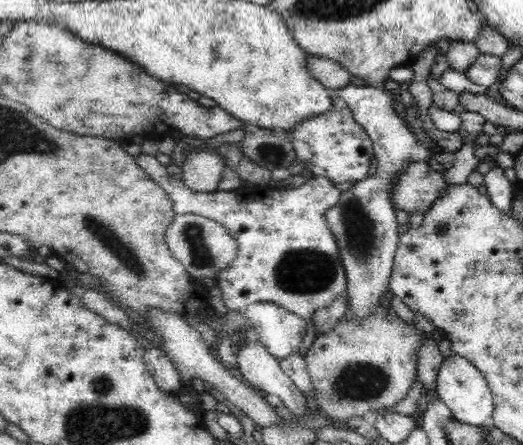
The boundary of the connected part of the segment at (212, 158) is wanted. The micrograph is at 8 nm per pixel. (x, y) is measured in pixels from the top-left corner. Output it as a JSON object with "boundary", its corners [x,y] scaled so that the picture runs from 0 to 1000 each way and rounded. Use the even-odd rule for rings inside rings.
{"boundary":[[[415,335],[367,337],[352,362],[348,409],[371,431],[403,434],[417,425],[432,384],[430,355]]]}

